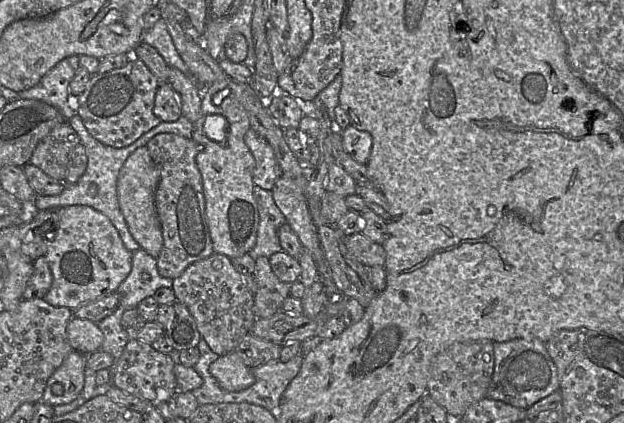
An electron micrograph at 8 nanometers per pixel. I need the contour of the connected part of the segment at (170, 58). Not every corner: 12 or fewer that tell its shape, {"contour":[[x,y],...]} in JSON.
{"contour":[[162,18],[144,31],[170,67],[190,75]]}

